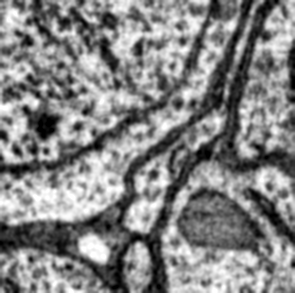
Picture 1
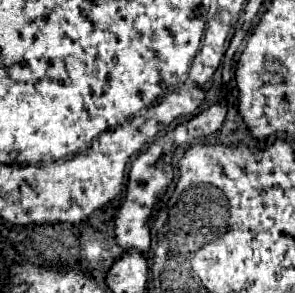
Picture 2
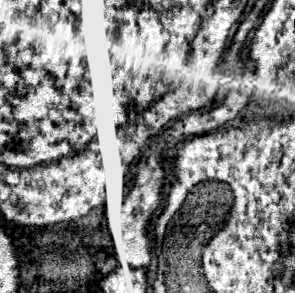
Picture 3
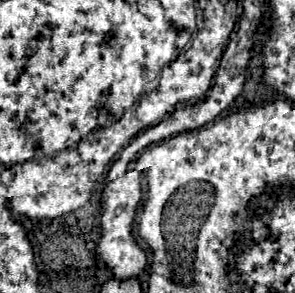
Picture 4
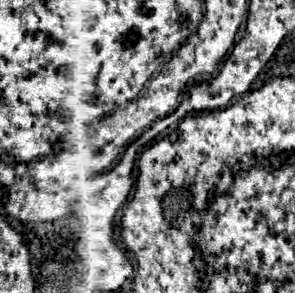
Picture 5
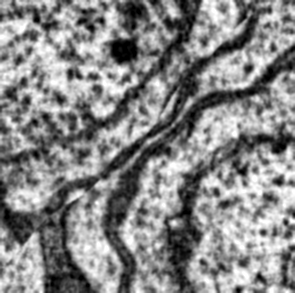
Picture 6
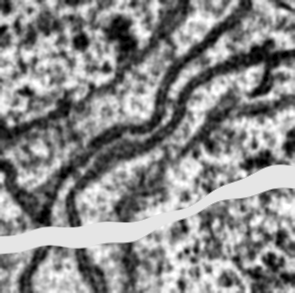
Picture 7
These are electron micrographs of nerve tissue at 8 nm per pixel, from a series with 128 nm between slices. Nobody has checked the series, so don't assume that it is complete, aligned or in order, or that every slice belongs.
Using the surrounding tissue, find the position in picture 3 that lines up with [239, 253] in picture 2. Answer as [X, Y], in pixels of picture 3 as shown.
[251, 253]

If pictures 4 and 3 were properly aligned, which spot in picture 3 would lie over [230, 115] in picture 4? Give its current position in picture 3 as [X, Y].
[255, 109]

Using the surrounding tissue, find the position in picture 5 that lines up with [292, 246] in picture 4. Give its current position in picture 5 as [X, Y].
[284, 243]

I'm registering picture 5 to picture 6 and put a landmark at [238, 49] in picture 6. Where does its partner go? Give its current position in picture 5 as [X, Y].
[230, 50]

